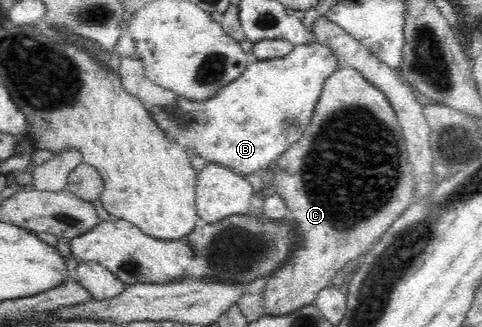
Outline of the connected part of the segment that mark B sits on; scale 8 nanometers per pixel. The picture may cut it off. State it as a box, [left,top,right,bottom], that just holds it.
[150,41,344,176]

